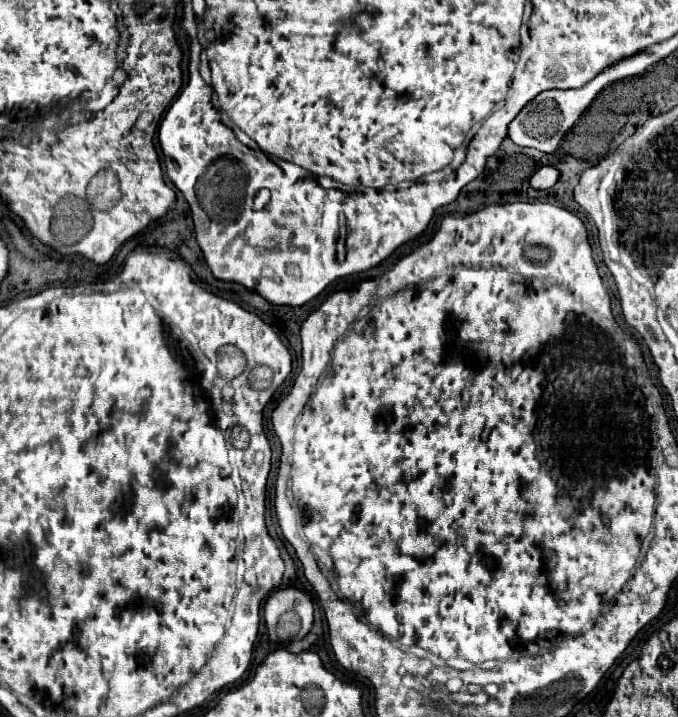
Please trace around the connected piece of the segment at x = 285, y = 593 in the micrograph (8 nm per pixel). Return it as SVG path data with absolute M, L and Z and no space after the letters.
M287 587L287 589L277 589L269 595L267 603L265 603L265 623L267 623L267 631L269 631L269 639L277 641L277 621L281 617L281 613L285 611L297 611L301 617L301 637L305 637L313 625L313 601L309 595L305 595L303 591L295 589L295 587Z

